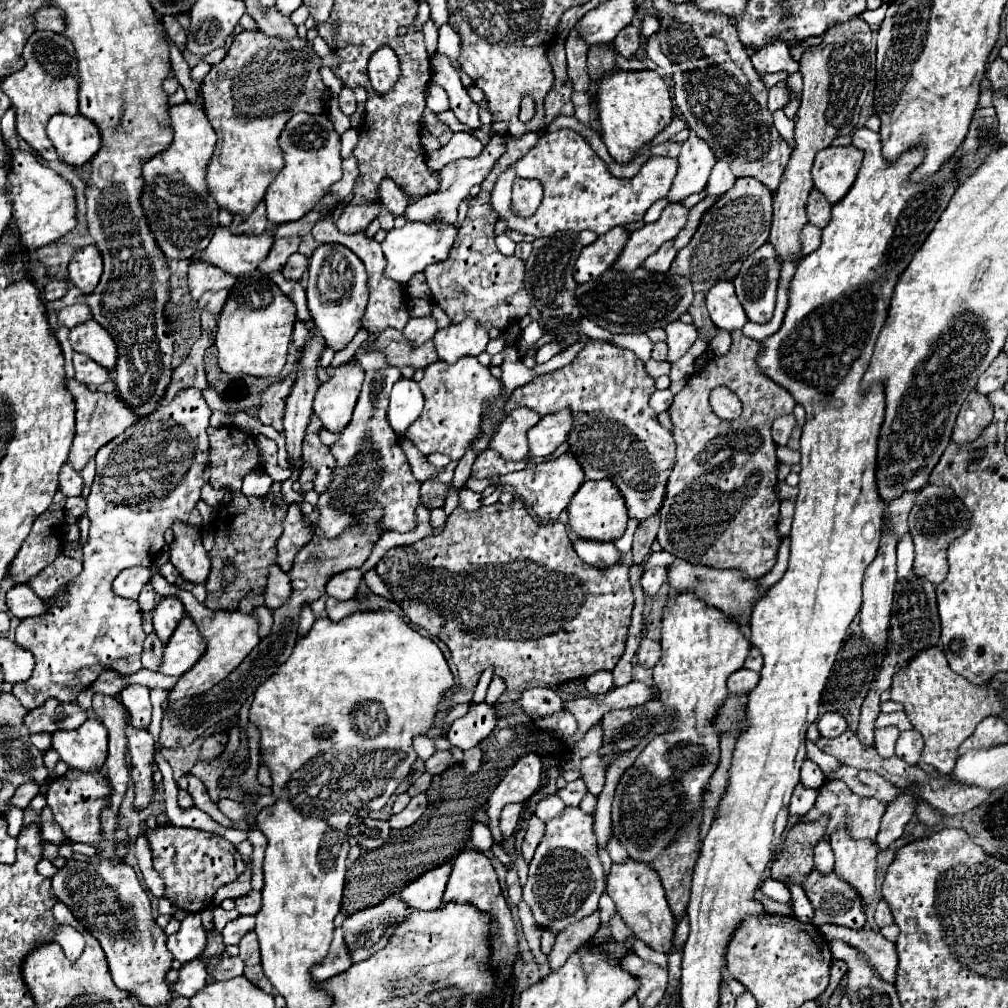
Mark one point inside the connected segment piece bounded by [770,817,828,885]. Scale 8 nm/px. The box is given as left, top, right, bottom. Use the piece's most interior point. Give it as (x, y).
(792, 865)

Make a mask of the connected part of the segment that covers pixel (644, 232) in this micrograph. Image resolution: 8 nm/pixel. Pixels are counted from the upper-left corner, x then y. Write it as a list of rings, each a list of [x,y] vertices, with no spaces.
[[[668,203],[656,223],[644,225],[640,231],[634,231],[630,235],[614,267],[620,271],[632,271],[640,267],[646,261],[646,257],[656,253],[656,249],[662,243],[672,241],[680,233],[680,229],[684,229],[686,221],[688,221],[688,207],[684,207],[682,203]]]

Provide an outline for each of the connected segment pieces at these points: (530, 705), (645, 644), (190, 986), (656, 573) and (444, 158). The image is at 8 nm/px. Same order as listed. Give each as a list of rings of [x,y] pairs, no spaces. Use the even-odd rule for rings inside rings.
[[[548,687],[524,689],[522,697],[520,697],[520,703],[522,703],[522,709],[530,717],[558,713],[558,711],[562,711],[562,705],[564,705],[560,695],[554,689],[548,689]]]
[[[642,639],[636,657],[638,657],[638,663],[640,663],[640,665],[644,665],[644,667],[654,667],[654,665],[660,661],[660,657],[662,657],[662,653],[660,653],[660,641]]]
[[[194,959],[188,961],[180,967],[180,977],[174,983],[174,991],[176,995],[182,997],[192,997],[192,993],[198,993],[200,989],[206,987],[206,965],[202,963],[202,959]]]
[[[664,567],[648,569],[648,571],[642,575],[642,587],[644,587],[644,591],[646,591],[648,597],[656,597],[664,581],[666,581],[666,569],[664,569]]]
[[[454,133],[454,137],[450,139],[448,145],[444,145],[438,151],[430,151],[428,153],[428,165],[438,171],[442,169],[442,165],[448,165],[450,161],[456,161],[460,157],[474,157],[480,155],[484,149],[482,143],[478,143],[478,139],[470,133]]]

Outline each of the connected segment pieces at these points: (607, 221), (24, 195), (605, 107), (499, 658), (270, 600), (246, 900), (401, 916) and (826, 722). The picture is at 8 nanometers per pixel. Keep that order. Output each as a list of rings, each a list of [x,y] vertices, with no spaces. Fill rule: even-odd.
[[[560,129],[542,135],[536,147],[532,147],[516,165],[506,169],[498,177],[492,191],[492,207],[500,213],[500,219],[508,221],[510,229],[516,229],[524,235],[550,237],[558,231],[584,231],[584,229],[604,235],[612,227],[642,221],[648,207],[668,195],[676,169],[678,169],[676,159],[652,157],[636,177],[616,179],[604,169],[604,161],[596,157],[596,153],[582,135],[574,133],[572,129]],[[514,175],[522,175],[524,179],[538,179],[542,183],[544,189],[542,203],[538,211],[530,217],[520,217],[516,211],[512,211],[510,195]]]
[[[12,151],[8,191],[12,199],[12,223],[16,223],[20,245],[26,249],[50,245],[76,227],[76,193],[72,185],[50,167],[44,167],[30,151]]]
[[[614,71],[598,83],[596,109],[602,123],[602,141],[616,163],[630,163],[674,117],[674,103],[664,79],[654,71]]]
[[[514,499],[510,505],[502,505],[502,503],[494,503],[490,507],[480,507],[476,511],[464,511],[464,509],[456,509],[448,521],[446,521],[446,529],[442,533],[430,535],[422,541],[416,541],[414,545],[408,547],[396,547],[390,549],[382,559],[380,559],[380,577],[384,579],[384,583],[388,585],[390,593],[394,595],[394,601],[402,607],[402,611],[406,613],[406,617],[410,619],[410,623],[418,629],[424,629],[428,635],[438,637],[440,641],[444,641],[448,645],[448,649],[454,655],[454,665],[458,669],[462,687],[450,697],[452,705],[458,703],[470,703],[472,695],[474,695],[474,687],[478,685],[480,673],[486,667],[494,667],[494,675],[500,675],[506,681],[508,689],[514,691],[522,691],[524,685],[532,685],[532,683],[540,683],[540,685],[560,685],[564,681],[570,679],[580,679],[580,677],[590,677],[596,671],[612,671],[614,665],[618,663],[618,659],[624,653],[626,647],[626,639],[628,639],[628,627],[630,627],[630,615],[634,609],[634,595],[630,589],[630,567],[624,563],[614,563],[606,569],[596,569],[588,563],[584,563],[576,551],[572,549],[572,543],[568,539],[566,527],[558,521],[554,523],[542,523],[540,519],[534,519],[524,501],[522,499]]]
[[[274,565],[270,569],[270,577],[268,577],[268,589],[264,593],[264,601],[266,601],[266,607],[270,609],[278,609],[282,607],[288,597],[292,593],[292,587],[290,587],[290,577],[288,573],[284,573],[278,565]]]
[[[252,891],[250,895],[236,899],[236,909],[240,913],[244,913],[244,915],[256,915],[260,911],[260,907],[262,907],[260,901],[262,901],[262,893]]]
[[[398,893],[390,895],[378,905],[366,907],[350,915],[344,921],[342,929],[354,963],[368,959],[376,951],[384,949],[384,945],[388,945],[390,937],[394,935],[396,927],[404,923],[408,915],[410,915],[410,907],[404,905]]]
[[[824,713],[824,715],[818,719],[818,729],[820,729],[820,735],[822,735],[822,737],[838,737],[838,735],[842,735],[848,727],[846,727],[844,717],[840,717],[840,713]]]

